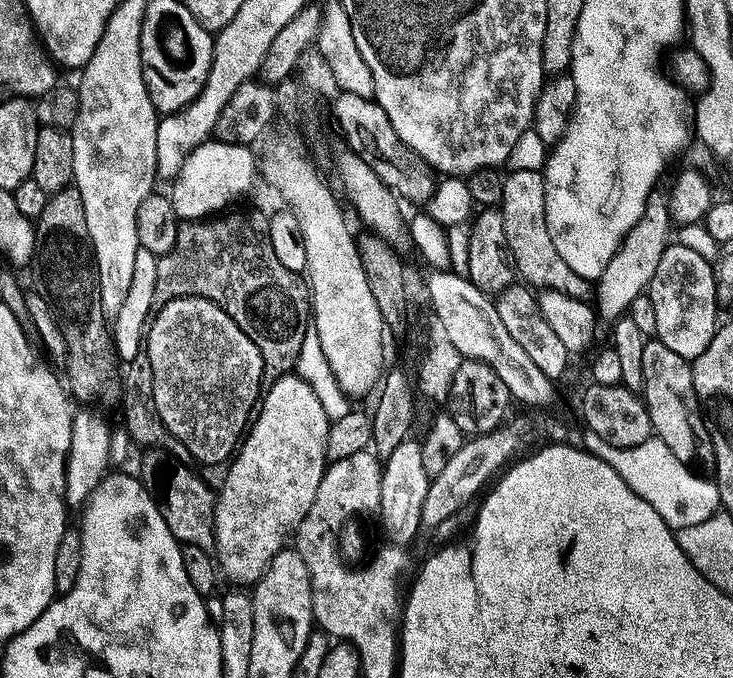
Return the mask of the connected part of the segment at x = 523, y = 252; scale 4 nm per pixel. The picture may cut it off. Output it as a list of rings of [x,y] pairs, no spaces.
[[[512,172],[504,181],[504,203],[502,211],[506,218],[506,238],[510,241],[510,250],[516,263],[516,271],[521,281],[527,282],[533,289],[561,292],[575,300],[587,301],[589,281],[578,278],[566,266],[562,254],[554,247],[554,238],[550,238],[546,226],[546,182],[543,172]]]

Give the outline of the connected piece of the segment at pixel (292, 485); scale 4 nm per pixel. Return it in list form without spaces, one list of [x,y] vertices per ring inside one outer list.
[[[289,374],[279,377],[275,381],[276,384],[272,389],[267,389],[266,395],[263,397],[262,403],[258,408],[258,415],[255,417],[254,423],[251,425],[250,431],[247,433],[246,439],[240,444],[234,459],[231,461],[228,472],[228,481],[224,484],[224,489],[218,492],[218,507],[216,509],[216,547],[218,549],[218,563],[222,569],[223,575],[233,580],[236,586],[255,586],[260,583],[268,568],[271,567],[281,556],[281,553],[289,547],[288,539],[295,537],[299,533],[302,522],[306,518],[306,514],[310,514],[310,506],[314,506],[314,498],[318,498],[318,486],[322,486],[322,478],[329,464],[328,458],[328,439],[330,438],[330,430],[332,429],[332,421],[328,419],[326,410],[322,406],[322,402],[318,402],[318,394],[314,394],[311,383],[305,377],[299,374]]]

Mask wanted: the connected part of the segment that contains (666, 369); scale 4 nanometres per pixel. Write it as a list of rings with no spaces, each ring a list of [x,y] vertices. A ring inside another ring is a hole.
[[[652,338],[642,350],[642,378],[644,391],[642,399],[650,414],[655,439],[666,442],[674,458],[689,466],[696,466],[699,460],[713,459],[710,429],[700,407],[700,399],[694,390],[692,364],[682,354],[674,354],[670,346]]]

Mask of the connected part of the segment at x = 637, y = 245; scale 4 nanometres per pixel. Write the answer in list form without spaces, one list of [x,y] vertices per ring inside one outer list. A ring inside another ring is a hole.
[[[653,199],[649,203],[646,214],[638,226],[624,240],[624,244],[614,254],[610,266],[604,271],[604,276],[598,281],[600,288],[600,304],[598,312],[601,317],[612,316],[611,318],[624,318],[629,315],[628,307],[647,293],[654,282],[654,274],[658,274],[658,265],[662,263],[662,254],[673,243],[674,225],[672,222],[672,210],[667,199]]]

